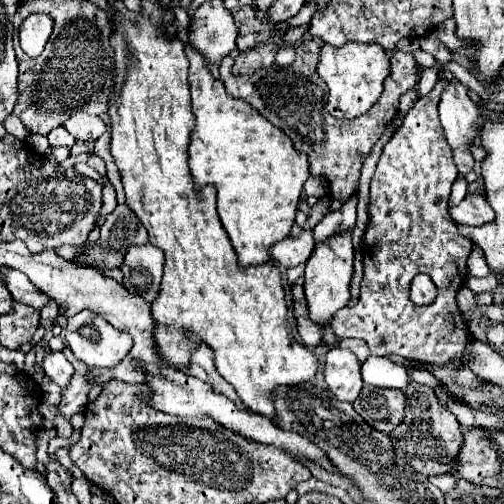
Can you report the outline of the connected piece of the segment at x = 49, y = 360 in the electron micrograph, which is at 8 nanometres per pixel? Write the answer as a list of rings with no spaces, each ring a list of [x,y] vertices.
[[[50,350],[44,356],[44,372],[50,376],[52,382],[56,382],[58,386],[66,386],[74,374],[72,364],[66,360],[62,350]]]

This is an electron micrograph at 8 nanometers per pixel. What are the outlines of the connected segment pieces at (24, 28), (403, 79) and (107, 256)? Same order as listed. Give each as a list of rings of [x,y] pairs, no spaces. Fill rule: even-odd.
[[[22,24],[18,34],[20,34],[20,40],[24,44],[24,52],[32,58],[38,58],[44,44],[48,42],[50,38],[50,32],[52,32],[52,26],[54,24]]]
[[[304,40],[296,48],[298,60],[294,60],[290,66],[268,66],[260,68],[254,74],[248,76],[234,76],[232,66],[234,60],[226,56],[220,62],[220,82],[224,82],[226,92],[232,98],[246,100],[252,108],[256,108],[268,122],[282,128],[288,138],[294,142],[294,148],[298,152],[308,154],[310,160],[310,174],[322,176],[328,182],[330,196],[334,200],[346,200],[350,198],[360,180],[360,168],[364,158],[370,154],[378,138],[384,134],[386,126],[392,122],[392,118],[398,114],[398,100],[400,96],[416,86],[418,80],[418,66],[412,54],[396,52],[392,62],[392,74],[386,80],[386,88],[380,96],[380,100],[362,116],[352,120],[340,120],[328,114],[326,102],[328,102],[328,86],[326,82],[316,74],[316,64],[320,58],[320,46],[314,40]]]
[[[122,204],[106,216],[104,224],[100,226],[100,238],[96,242],[82,244],[82,252],[74,258],[74,262],[84,262],[84,266],[106,272],[110,268],[120,268],[124,250],[128,246],[144,246],[146,242],[146,228],[136,214]]]

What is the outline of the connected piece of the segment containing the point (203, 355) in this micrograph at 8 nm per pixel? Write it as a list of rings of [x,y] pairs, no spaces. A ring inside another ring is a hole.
[[[188,334],[188,338],[192,342],[196,342],[196,348],[192,350],[192,356],[190,356],[190,362],[186,366],[174,366],[174,370],[182,370],[184,374],[188,376],[194,376],[194,378],[200,378],[204,382],[208,382],[216,392],[222,392],[224,396],[228,396],[236,406],[242,406],[242,410],[246,412],[252,412],[248,410],[244,404],[240,404],[240,398],[238,394],[232,390],[232,386],[228,382],[224,382],[214,366],[214,354],[212,354],[212,348],[206,346],[204,342],[200,342],[200,338],[196,334]]]

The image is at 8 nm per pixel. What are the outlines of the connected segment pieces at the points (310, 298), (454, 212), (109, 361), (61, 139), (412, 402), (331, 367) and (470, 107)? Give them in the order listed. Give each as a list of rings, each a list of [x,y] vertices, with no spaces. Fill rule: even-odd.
[[[348,234],[334,236],[326,242],[318,242],[312,256],[306,262],[306,272],[304,272],[304,294],[308,302],[308,314],[312,322],[326,326],[326,322],[348,304],[350,300],[350,278],[352,278],[352,260],[354,260],[354,250],[352,250],[352,240]]]
[[[468,194],[464,202],[450,208],[450,216],[454,222],[466,226],[482,226],[494,220],[492,208],[488,206],[488,200],[482,194]]]
[[[82,310],[76,316],[66,320],[66,330],[64,330],[64,340],[70,346],[72,354],[82,360],[84,364],[88,364],[90,368],[114,368],[132,348],[132,338],[118,332],[116,328],[112,328],[108,322],[104,322],[100,318],[100,324],[96,324],[96,320],[100,318],[100,314],[92,314],[90,310]]]
[[[58,126],[54,128],[50,134],[48,134],[48,140],[50,140],[50,146],[74,146],[76,140],[72,138],[72,134],[64,128],[64,126]]]
[[[410,382],[404,388],[408,398],[406,418],[392,430],[392,446],[398,458],[404,458],[414,470],[434,476],[434,474],[450,474],[456,468],[456,454],[462,444],[462,432],[456,416],[436,400],[436,394],[430,386]]]
[[[332,348],[326,354],[324,364],[324,380],[328,390],[342,402],[354,402],[364,386],[360,376],[360,362],[354,358],[350,350]]]
[[[448,80],[448,86],[444,86],[440,98],[440,122],[454,152],[458,172],[464,176],[474,168],[468,146],[480,132],[480,110],[476,110],[476,104],[468,96],[468,88],[460,80]]]

